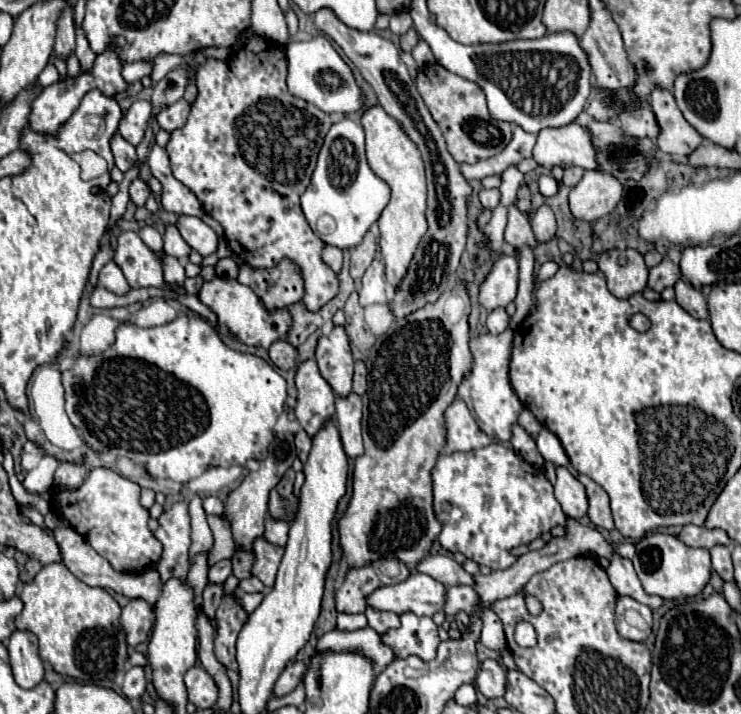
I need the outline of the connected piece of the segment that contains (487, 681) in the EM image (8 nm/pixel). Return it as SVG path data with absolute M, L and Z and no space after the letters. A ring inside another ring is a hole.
M485 660L477 672L475 686L487 698L497 698L505 694L505 668L495 660Z

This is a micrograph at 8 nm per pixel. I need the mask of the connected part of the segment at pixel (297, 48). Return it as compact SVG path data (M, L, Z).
M315 36L307 42L289 42L285 48L289 74L287 74L287 86L293 96L299 96L311 104L315 104L319 110L331 114L353 114L361 112L365 108L363 90L357 86L353 70L343 62L343 58L337 54L337 50L331 46L331 42L325 36Z

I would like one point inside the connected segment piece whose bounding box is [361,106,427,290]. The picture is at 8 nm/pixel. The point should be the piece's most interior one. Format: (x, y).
(392, 156)

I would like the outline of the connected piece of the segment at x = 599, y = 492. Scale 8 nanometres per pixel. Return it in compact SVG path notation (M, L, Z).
M577 476L577 480L585 486L587 490L587 498L589 498L589 510L587 516L591 520L593 526L597 528L605 528L605 530L613 530L613 516L611 516L611 508L609 508L609 496L607 492L595 484L591 478L587 476Z

